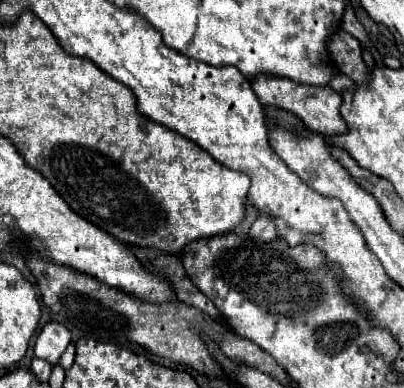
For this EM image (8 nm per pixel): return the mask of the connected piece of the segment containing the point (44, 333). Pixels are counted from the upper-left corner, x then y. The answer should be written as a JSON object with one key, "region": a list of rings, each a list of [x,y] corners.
{"region":[[[51,321],[41,329],[41,333],[35,341],[35,357],[43,359],[51,365],[57,365],[59,357],[63,355],[63,351],[69,345],[69,341],[71,341],[71,333],[67,331],[67,327]]]}

